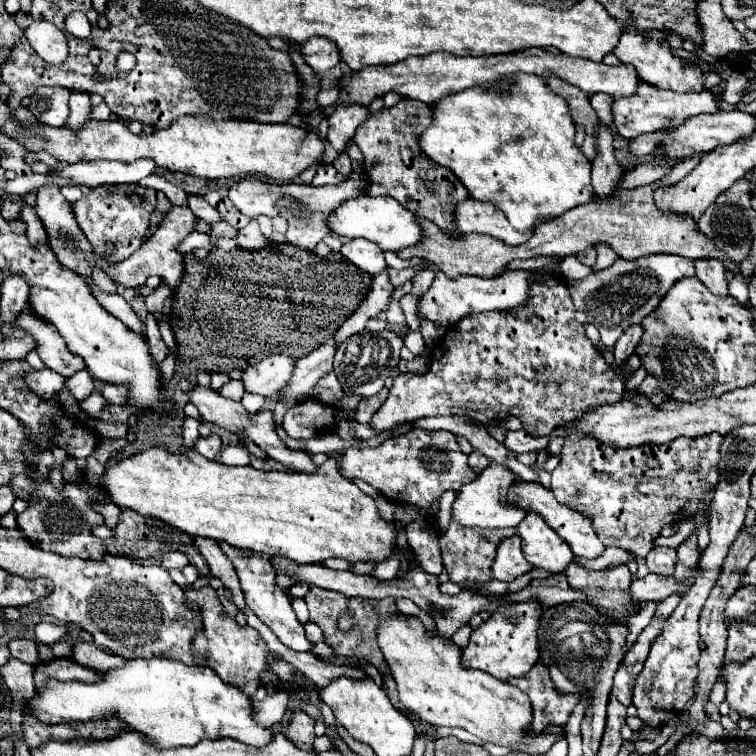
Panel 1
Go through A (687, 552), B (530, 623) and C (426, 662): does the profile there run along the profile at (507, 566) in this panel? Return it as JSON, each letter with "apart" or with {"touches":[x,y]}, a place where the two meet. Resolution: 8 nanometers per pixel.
{"A":"apart","B":"apart","C":"apart"}

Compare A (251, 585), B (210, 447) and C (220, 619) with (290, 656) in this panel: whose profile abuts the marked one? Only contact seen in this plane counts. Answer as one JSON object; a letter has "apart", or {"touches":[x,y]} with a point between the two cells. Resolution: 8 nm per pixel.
{"A":{"touches":[270,628]},"B":"apart","C":{"touches":[260,637]}}

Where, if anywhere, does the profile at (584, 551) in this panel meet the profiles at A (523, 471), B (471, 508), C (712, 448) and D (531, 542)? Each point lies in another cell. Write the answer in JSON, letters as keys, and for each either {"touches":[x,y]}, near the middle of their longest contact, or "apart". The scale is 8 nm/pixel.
{"A":{"touches":[529,481]},"B":{"touches":[509,501]},"C":{"touches":[580,513]},"D":{"touches":[554,530]}}

